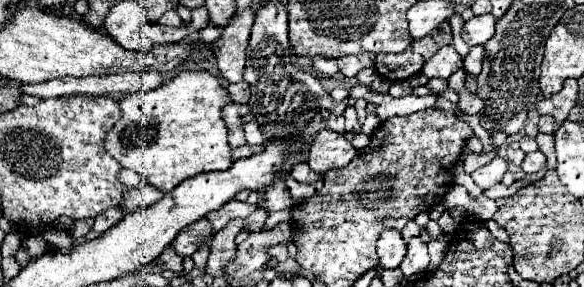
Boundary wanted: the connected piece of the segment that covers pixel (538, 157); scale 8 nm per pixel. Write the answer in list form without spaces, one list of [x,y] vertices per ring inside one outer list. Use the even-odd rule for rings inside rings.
[[[541,150],[527,154],[525,160],[523,160],[523,164],[521,164],[521,168],[523,168],[525,174],[535,174],[535,172],[539,172],[543,166],[545,166],[545,154],[543,154]]]

